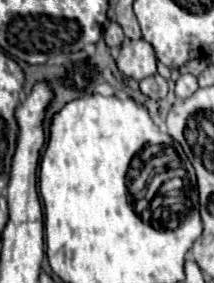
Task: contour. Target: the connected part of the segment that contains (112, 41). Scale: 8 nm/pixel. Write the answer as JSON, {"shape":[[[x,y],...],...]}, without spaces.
{"shape":[[[112,22],[108,28],[104,28],[104,40],[106,40],[106,44],[110,48],[118,48],[122,44],[124,32],[122,32],[122,28],[120,28],[118,22]]]}

